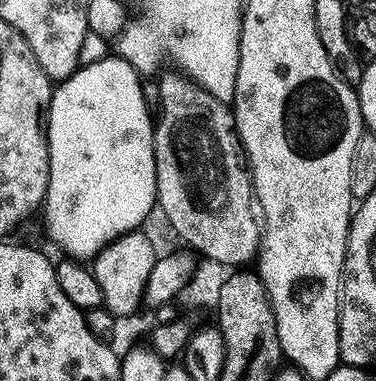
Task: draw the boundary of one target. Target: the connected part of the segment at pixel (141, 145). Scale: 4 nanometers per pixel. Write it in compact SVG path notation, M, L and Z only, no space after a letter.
M111 54L105 60L96 60L93 64L85 63L77 68L75 74L70 78L59 81L52 89L52 101L48 107L46 117L46 127L48 129L48 149L50 150L50 182L48 183L48 193L44 196L42 213L48 219L48 232L52 235L52 240L60 248L65 248L69 257L80 262L91 261L104 249L112 240L116 240L122 234L135 232L141 227L140 224L148 215L152 208L157 207L156 203L156 159L154 158L154 116L143 100L142 86L140 85L142 76L132 67L129 60L120 59L119 55Z

